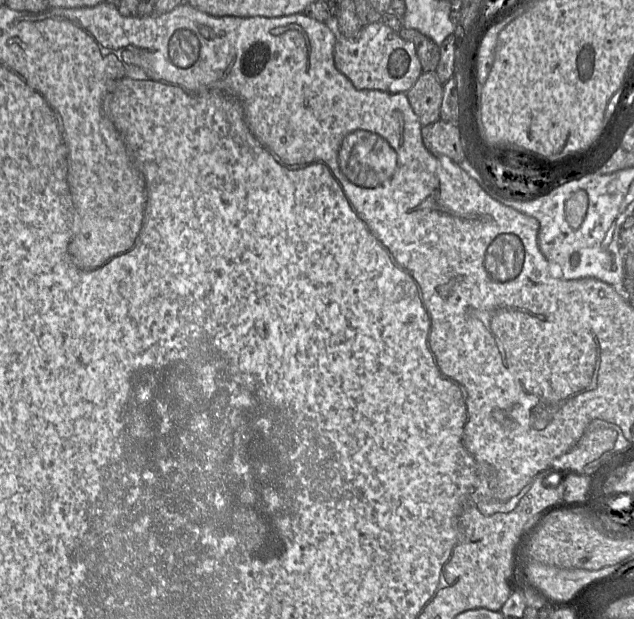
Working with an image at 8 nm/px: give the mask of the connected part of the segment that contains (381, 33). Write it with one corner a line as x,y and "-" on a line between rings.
335,16
325,22
334,33
334,65
352,86
359,91
382,91
390,94
407,93
422,74
412,43
403,40
381,22
361,28
354,38
346,38
338,28

